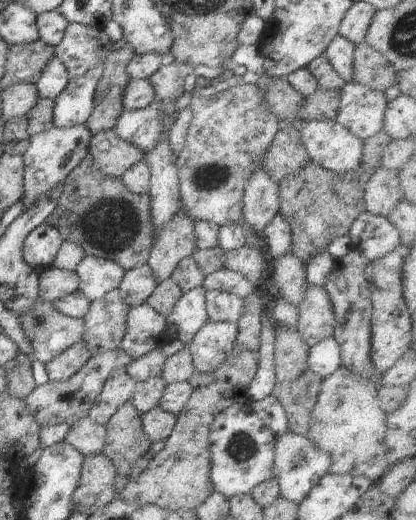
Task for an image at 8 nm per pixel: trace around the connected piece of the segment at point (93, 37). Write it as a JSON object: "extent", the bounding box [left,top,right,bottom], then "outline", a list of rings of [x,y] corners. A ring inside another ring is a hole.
{"extent":[53,22,110,128],"outline":[[[68,22],[64,38],[54,48],[55,57],[67,69],[69,83],[63,93],[54,100],[53,125],[56,128],[72,128],[85,125],[95,109],[94,97],[100,78],[104,72],[104,62],[108,55],[110,39],[103,29]]]}

